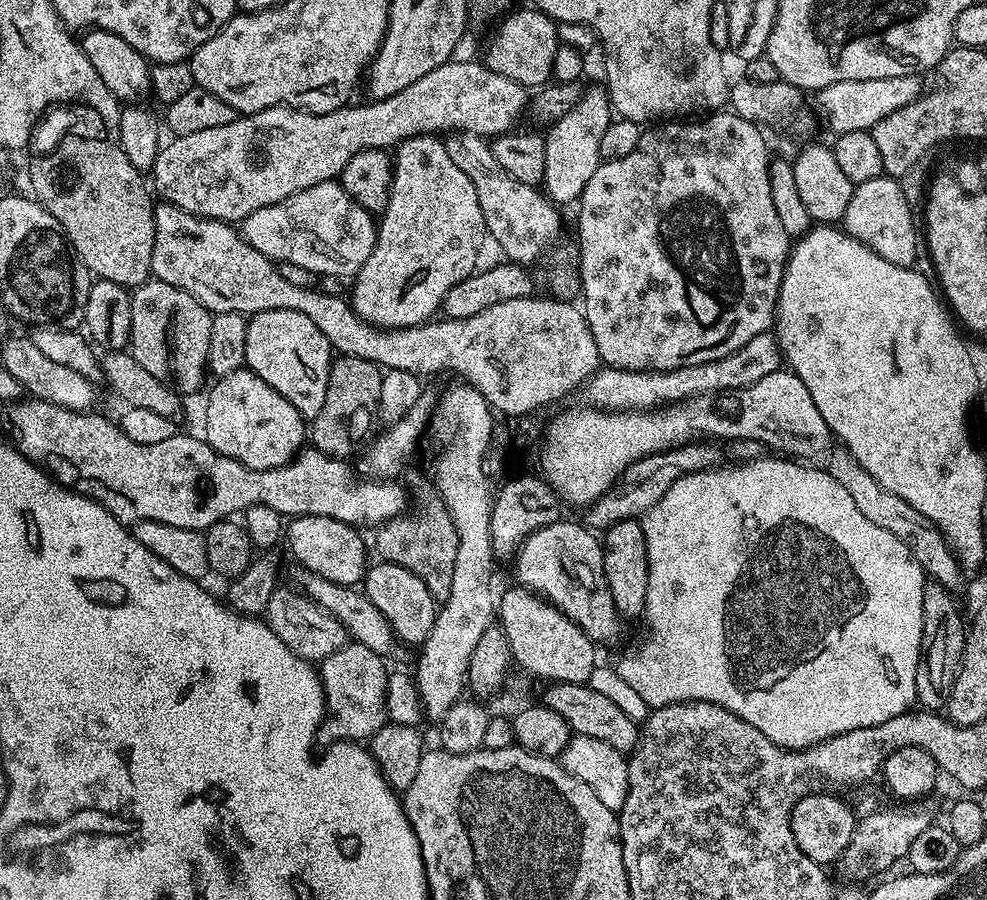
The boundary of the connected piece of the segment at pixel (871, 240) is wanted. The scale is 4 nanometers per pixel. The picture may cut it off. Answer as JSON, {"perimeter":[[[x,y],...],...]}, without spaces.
{"perimeter":[[[885,174],[853,187],[850,206],[846,206],[842,227],[855,240],[870,246],[870,250],[886,258],[886,262],[911,268],[917,263],[916,220],[917,217],[910,210],[910,206],[906,206],[906,197],[902,195],[899,179]]]}

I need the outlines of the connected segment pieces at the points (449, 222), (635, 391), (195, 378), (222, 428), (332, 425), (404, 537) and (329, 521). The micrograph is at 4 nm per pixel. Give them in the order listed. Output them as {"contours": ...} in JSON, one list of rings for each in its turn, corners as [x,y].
{"contours":[[[[429,134],[426,136],[411,136],[408,140],[401,141],[394,149],[392,185],[388,191],[388,204],[378,216],[374,250],[370,250],[370,258],[366,258],[366,262],[356,271],[355,277],[351,281],[351,284],[353,283],[352,296],[350,295],[352,311],[357,312],[367,324],[382,329],[409,328],[415,324],[422,324],[433,319],[441,311],[450,286],[458,286],[458,282],[462,282],[477,271],[479,264],[476,263],[480,260],[480,251],[484,248],[484,240],[486,241],[486,229],[482,218],[482,206],[478,206],[478,193],[474,190],[474,182],[470,182],[470,178],[466,174],[462,174],[462,169],[452,161],[450,154],[446,154],[443,139],[439,135]]],[[[767,331],[754,334],[754,338],[750,338],[746,346],[738,346],[734,354],[726,354],[726,358],[714,358],[714,362],[702,362],[698,366],[682,366],[678,370],[665,372],[601,367],[583,385],[582,393],[591,407],[603,408],[609,412],[647,410],[676,404],[679,400],[689,400],[702,394],[712,396],[715,392],[739,392],[741,388],[754,386],[754,382],[766,378],[766,374],[774,374],[781,364],[780,345],[777,344],[775,335]]],[[[149,278],[132,292],[132,305],[130,306],[130,338],[128,348],[132,357],[144,367],[154,378],[166,382],[181,394],[196,392],[203,389],[204,376],[208,372],[208,351],[210,350],[210,326],[213,313],[198,302],[186,290],[178,290],[178,286],[170,286],[170,282],[162,282]]],[[[248,367],[234,370],[230,374],[219,377],[212,389],[209,387],[208,405],[204,408],[203,439],[207,440],[215,452],[220,452],[226,458],[234,458],[234,462],[242,462],[242,466],[254,470],[270,470],[283,464],[289,464],[306,444],[306,421],[304,417],[274,390],[274,386],[266,386],[258,374],[254,374]]],[[[337,355],[332,361],[326,386],[326,402],[322,402],[322,410],[318,410],[318,414],[310,421],[311,447],[327,456],[351,457],[351,452],[364,439],[369,439],[368,431],[372,423],[377,423],[383,377],[380,365],[366,358]]],[[[433,498],[421,506],[417,512],[409,511],[407,514],[397,516],[395,520],[387,520],[385,524],[379,525],[375,529],[376,535],[376,552],[381,561],[397,564],[422,578],[426,582],[426,590],[438,602],[443,602],[450,598],[450,586],[454,579],[454,558],[458,555],[458,534],[454,528],[454,522],[447,516],[444,505],[439,499]]],[[[298,516],[289,519],[286,524],[286,544],[292,551],[294,559],[300,563],[299,567],[305,572],[313,572],[330,582],[338,582],[349,586],[356,586],[364,579],[364,573],[369,567],[368,552],[364,549],[364,540],[360,537],[361,529],[359,527],[338,522],[329,516]]]]}

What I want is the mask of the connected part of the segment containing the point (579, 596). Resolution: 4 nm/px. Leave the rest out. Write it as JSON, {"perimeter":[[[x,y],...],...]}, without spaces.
{"perimeter":[[[561,518],[524,539],[514,556],[515,583],[550,601],[597,645],[612,644],[620,636],[622,617],[610,598],[604,573],[604,550],[597,533],[583,523]]]}

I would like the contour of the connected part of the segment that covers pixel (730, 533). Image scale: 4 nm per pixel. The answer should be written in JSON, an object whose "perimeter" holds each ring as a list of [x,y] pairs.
{"perimeter":[[[761,458],[747,462],[736,462],[732,464],[734,465],[733,468],[721,466],[709,472],[699,472],[698,474],[690,474],[686,478],[678,478],[678,482],[674,482],[670,486],[670,490],[666,490],[666,494],[662,494],[662,502],[658,502],[649,512],[644,513],[642,523],[646,534],[648,581],[646,582],[646,606],[644,607],[643,619],[648,620],[648,628],[652,631],[652,640],[642,641],[633,652],[622,653],[620,661],[616,664],[616,672],[620,675],[621,682],[642,703],[648,704],[649,709],[661,708],[667,704],[681,704],[683,700],[710,702],[730,710],[730,714],[736,714],[738,718],[742,718],[746,722],[750,722],[750,726],[762,730],[762,734],[766,734],[766,738],[770,738],[770,742],[774,742],[780,748],[803,750],[822,742],[826,738],[834,738],[838,734],[846,734],[850,730],[858,730],[862,726],[874,726],[878,722],[886,722],[898,714],[909,711],[917,703],[916,675],[918,674],[918,662],[920,661],[920,644],[924,633],[922,598],[924,597],[926,573],[922,570],[922,566],[918,566],[914,554],[910,554],[910,550],[906,550],[906,546],[902,546],[902,542],[898,542],[898,538],[894,538],[894,534],[882,530],[882,526],[874,526],[874,522],[870,522],[870,518],[863,516],[862,510],[858,510],[858,505],[851,500],[850,493],[839,482],[834,482],[834,478],[823,467],[812,468],[816,466],[809,466],[807,463],[797,462],[792,458],[768,459]]]}

